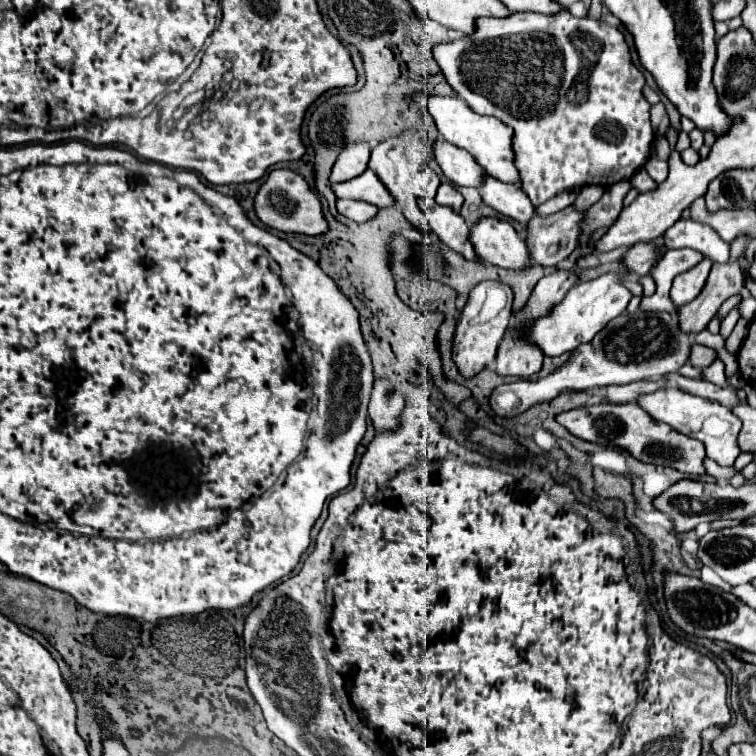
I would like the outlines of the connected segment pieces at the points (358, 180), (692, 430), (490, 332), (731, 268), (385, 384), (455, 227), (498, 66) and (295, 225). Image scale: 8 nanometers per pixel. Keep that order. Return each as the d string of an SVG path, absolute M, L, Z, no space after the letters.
M366 170L362 176L356 176L348 182L332 184L332 190L334 190L336 198L362 200L362 202L374 204L378 208L386 208L386 206L394 204L394 198L390 196L390 192L386 192L386 188L378 180L378 176L374 176L374 172L370 172L370 170Z
M666 386L666 388L660 388L660 390L652 392L652 394L638 396L636 404L642 406L646 412L650 412L650 416L656 422L666 422L674 430L702 440L704 446L706 446L706 456L712 458L716 464L732 466L734 460L738 458L740 448L738 448L738 442L736 442L736 434L740 430L740 420L730 412L728 407L719 402L686 394L686 392L682 392L680 388L674 388L674 386Z
M486 280L486 282L480 282L472 292L470 292L470 298L468 298L468 304L466 308L462 310L462 318L456 326L456 334L454 334L454 344L452 344L452 360L458 368L458 372L464 376L464 378L472 378L476 376L478 372L482 372L486 366L492 364L494 360L494 352L508 328L508 322L510 322L510 316L512 316L512 290L508 286L502 286L504 292L506 292L506 306L492 318L484 320L482 318L482 308L484 308L484 302L486 302L486 296L488 296L488 290L492 286L498 286L496 282L492 280Z
M742 234L738 236L736 240L730 242L730 260L720 264L720 262L714 262L712 264L712 270L710 270L710 276L706 280L706 286L702 288L702 292L688 304L684 306L676 306L676 318L678 318L678 328L682 332L688 332L688 334L698 334L700 330L704 330L708 326L708 322L714 318L714 314L718 312L718 308L722 306L722 302L726 298L730 298L732 294L739 294L743 299L749 298L751 293L747 288L742 286L742 268L740 268L740 258L744 256L744 248L746 248L746 242L748 242L748 236Z
M376 380L368 414L374 424L376 432L386 432L386 430L398 430L400 424L400 412L404 408L404 398L400 394L392 394L392 386L388 380Z
M422 198L418 200L418 204L440 242L444 242L454 252L462 254L466 260L478 260L468 242L468 224L460 214L456 214L452 208L436 204L432 198Z
M560 10L556 14L536 14L536 12L512 12L506 18L478 18L474 24L474 32L466 34L464 38L452 40L452 42L442 42L434 46L434 60L442 68L448 84L454 88L454 92L464 98L464 102L478 114L488 114L510 128L514 128L512 136L512 152L514 152L514 166L520 172L520 188L528 194L530 202L534 206L562 194L570 186L588 186L588 184L598 184L598 186L614 186L614 182L630 180L636 170L640 170L652 152L652 142L654 142L654 130L650 124L650 104L642 96L642 86L644 86L644 76L642 72L632 64L630 50L624 42L622 32L616 26L610 26L602 20L592 20L592 18L576 18L568 10Z
M272 170L270 172L270 176L260 186L260 190L254 198L254 212L264 226L278 230L278 232L318 236L328 230L328 222L322 216L320 200L310 190L308 182L292 170Z

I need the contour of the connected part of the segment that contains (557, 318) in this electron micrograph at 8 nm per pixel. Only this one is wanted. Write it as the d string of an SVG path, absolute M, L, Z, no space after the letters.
M606 274L572 286L558 306L554 306L546 316L530 322L522 334L530 344L538 346L544 356L562 356L566 352L574 352L580 344L590 342L592 336L598 334L612 318L624 312L630 298L632 294L622 286L622 274Z

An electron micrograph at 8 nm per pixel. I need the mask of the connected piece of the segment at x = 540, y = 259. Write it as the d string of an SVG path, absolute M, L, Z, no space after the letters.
M566 208L550 216L532 216L524 238L530 260L540 266L558 266L566 260L576 248L582 218L584 214L574 208Z

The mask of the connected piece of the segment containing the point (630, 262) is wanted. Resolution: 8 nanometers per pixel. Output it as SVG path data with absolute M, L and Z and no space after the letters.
M648 242L648 244L636 244L632 246L624 256L622 256L622 266L638 276L644 276L652 270L654 266L654 256L656 256L656 242Z

